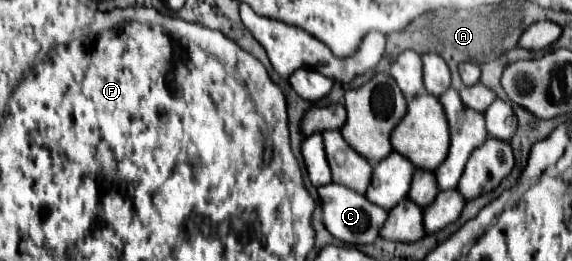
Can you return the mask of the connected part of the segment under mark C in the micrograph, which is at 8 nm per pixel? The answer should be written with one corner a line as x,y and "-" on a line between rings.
337,183
323,185
317,189
317,193
321,199
321,209
323,209
323,225
335,239
349,243
349,245
373,243
377,239
377,231
381,223
385,223
387,211
369,203
365,195
357,195
355,191
349,191
347,187
341,187

